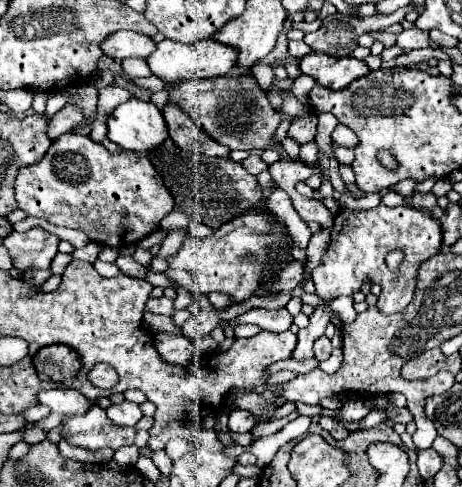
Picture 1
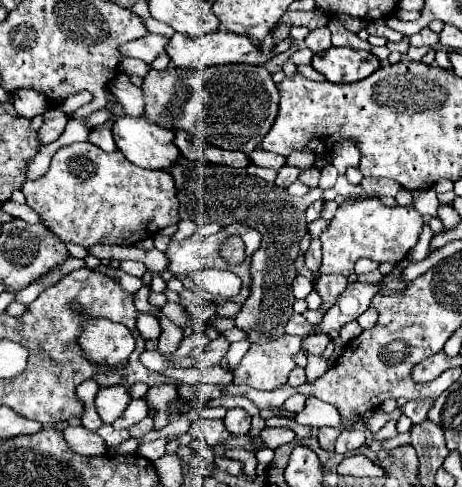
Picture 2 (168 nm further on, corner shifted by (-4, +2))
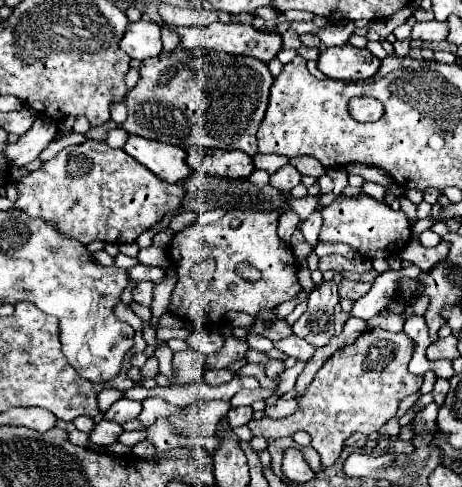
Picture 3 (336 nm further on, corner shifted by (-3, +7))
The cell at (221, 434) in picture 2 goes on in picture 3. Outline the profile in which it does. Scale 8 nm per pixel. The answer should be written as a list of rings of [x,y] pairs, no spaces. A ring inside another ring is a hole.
[[[159,397],[143,399],[141,405],[143,405],[143,411],[141,411],[141,415],[139,415],[137,419],[139,419],[139,423],[141,423],[143,427],[151,427],[159,417],[169,417],[169,415],[175,415],[175,413],[181,411],[181,409],[169,405],[167,401],[159,399]]]

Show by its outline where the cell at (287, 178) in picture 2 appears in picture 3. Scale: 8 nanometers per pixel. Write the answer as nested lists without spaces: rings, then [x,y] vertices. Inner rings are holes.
[[[285,165],[281,167],[277,173],[271,175],[269,183],[275,187],[275,189],[281,189],[281,191],[291,191],[295,185],[301,183],[301,173],[293,167],[293,165]]]

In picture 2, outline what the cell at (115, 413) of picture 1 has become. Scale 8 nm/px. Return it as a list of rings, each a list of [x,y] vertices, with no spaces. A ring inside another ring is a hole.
[[[130,400],[126,410],[122,412],[120,418],[114,420],[114,428],[122,430],[122,428],[132,428],[136,422],[140,422],[142,418],[148,416],[148,404],[144,400]]]

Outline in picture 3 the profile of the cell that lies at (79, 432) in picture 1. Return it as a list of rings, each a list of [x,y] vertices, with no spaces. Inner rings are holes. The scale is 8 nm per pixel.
[[[103,419],[101,423],[97,423],[97,425],[95,425],[95,429],[91,431],[89,439],[91,439],[91,443],[95,443],[95,445],[107,447],[107,445],[115,443],[115,441],[117,441],[117,437],[119,437],[121,433],[123,433],[123,427],[121,427],[119,423]]]

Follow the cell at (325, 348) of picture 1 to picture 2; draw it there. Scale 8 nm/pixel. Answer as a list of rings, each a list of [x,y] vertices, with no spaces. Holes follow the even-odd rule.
[[[316,334],[316,336],[312,336],[312,338],[308,338],[304,344],[302,344],[302,348],[304,350],[308,350],[308,352],[312,352],[312,354],[322,354],[324,350],[326,350],[326,344],[330,342],[330,336],[328,334]]]

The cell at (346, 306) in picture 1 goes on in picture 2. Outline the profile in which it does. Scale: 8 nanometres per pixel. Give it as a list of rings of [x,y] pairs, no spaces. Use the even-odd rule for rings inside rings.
[[[369,308],[366,312],[357,318],[357,322],[363,330],[371,328],[376,324],[378,319],[378,312],[374,308]]]

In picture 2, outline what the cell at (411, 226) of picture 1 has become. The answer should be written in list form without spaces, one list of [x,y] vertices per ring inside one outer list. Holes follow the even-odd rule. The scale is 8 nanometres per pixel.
[[[364,198],[354,204],[340,204],[326,232],[322,232],[322,264],[320,274],[350,276],[360,258],[370,258],[378,264],[402,262],[418,244],[424,220],[412,206],[384,206],[378,198]]]

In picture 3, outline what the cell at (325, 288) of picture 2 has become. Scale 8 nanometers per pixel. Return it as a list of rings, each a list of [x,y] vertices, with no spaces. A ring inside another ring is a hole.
[[[327,255],[327,257],[321,257],[321,259],[319,259],[319,269],[321,269],[323,273],[329,271],[329,269],[333,269],[333,271],[337,271],[337,273],[343,273],[343,271],[349,269],[349,265],[351,265],[351,261],[347,261],[347,259],[341,257],[341,255]]]

